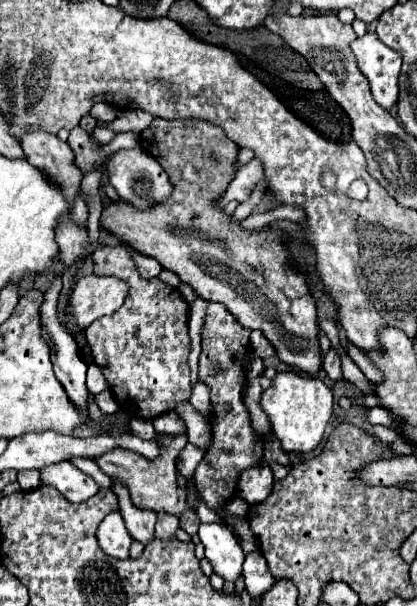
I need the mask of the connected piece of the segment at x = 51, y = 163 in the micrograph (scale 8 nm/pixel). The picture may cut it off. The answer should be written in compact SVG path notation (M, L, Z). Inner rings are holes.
M30 132L22 136L20 144L26 152L26 160L36 168L48 170L48 174L52 174L52 178L56 178L56 182L64 186L64 194L68 194L68 198L72 198L76 190L80 190L84 174L76 168L74 152L66 142L58 140L58 136L54 134Z

